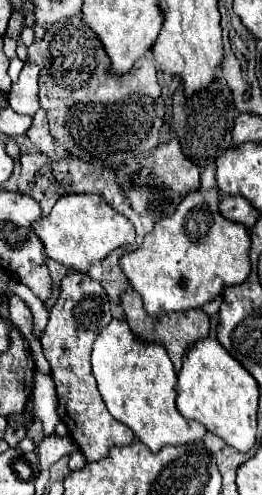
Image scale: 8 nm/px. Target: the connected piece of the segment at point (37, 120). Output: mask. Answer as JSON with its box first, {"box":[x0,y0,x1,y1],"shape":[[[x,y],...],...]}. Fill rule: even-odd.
{"box":[27,110,55,160],"shape":[[[37,110],[37,114],[33,116],[33,124],[27,130],[27,136],[31,138],[31,142],[35,144],[35,148],[39,152],[45,152],[51,160],[55,160],[55,152],[53,152],[53,138],[49,134],[49,124],[47,124],[47,114],[45,110]]]}

